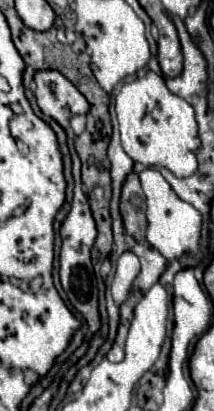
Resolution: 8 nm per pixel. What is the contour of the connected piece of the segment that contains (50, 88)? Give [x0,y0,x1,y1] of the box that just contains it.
[34,70,90,132]

